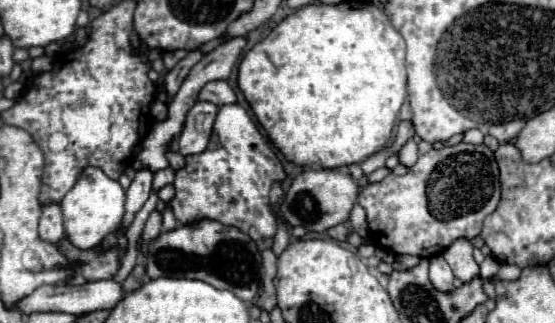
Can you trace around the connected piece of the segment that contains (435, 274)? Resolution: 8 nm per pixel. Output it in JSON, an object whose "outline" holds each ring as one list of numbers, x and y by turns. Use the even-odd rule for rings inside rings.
{"outline":[[437,254,429,260,429,278,431,278,433,286,437,286,437,290,445,290,445,292,453,290,455,276,453,276,453,270,449,268,449,264,445,262,445,258,441,254]]}

